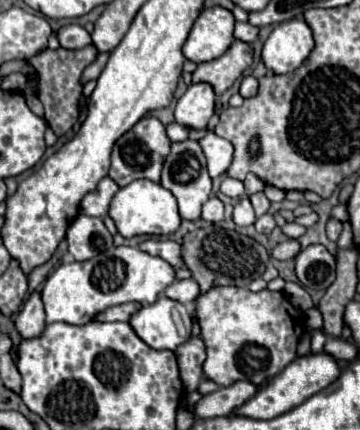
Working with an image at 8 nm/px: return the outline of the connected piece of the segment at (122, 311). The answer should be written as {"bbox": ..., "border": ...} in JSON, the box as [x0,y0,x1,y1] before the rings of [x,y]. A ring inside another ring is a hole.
{"bbox":[96,303,140,321],"border":[[[126,303],[114,309],[108,309],[96,317],[96,321],[130,321],[130,317],[140,309],[140,303]]]}

